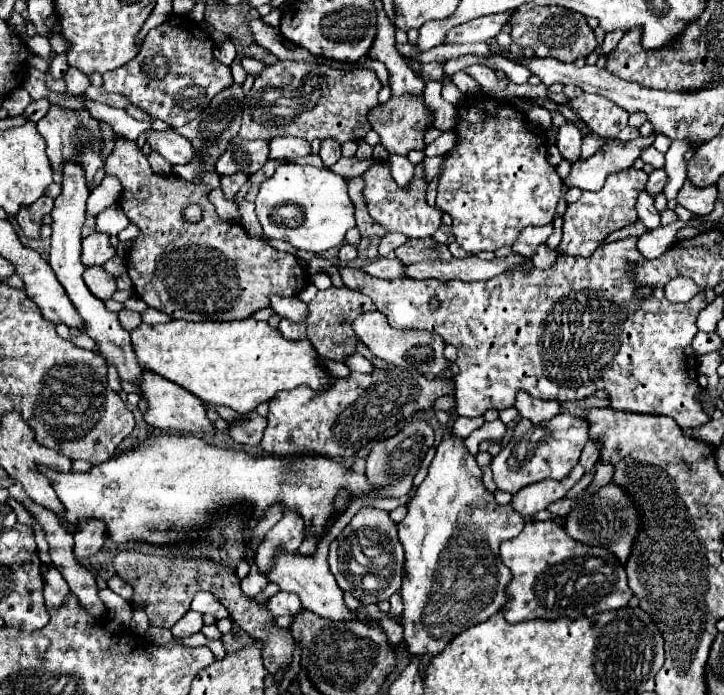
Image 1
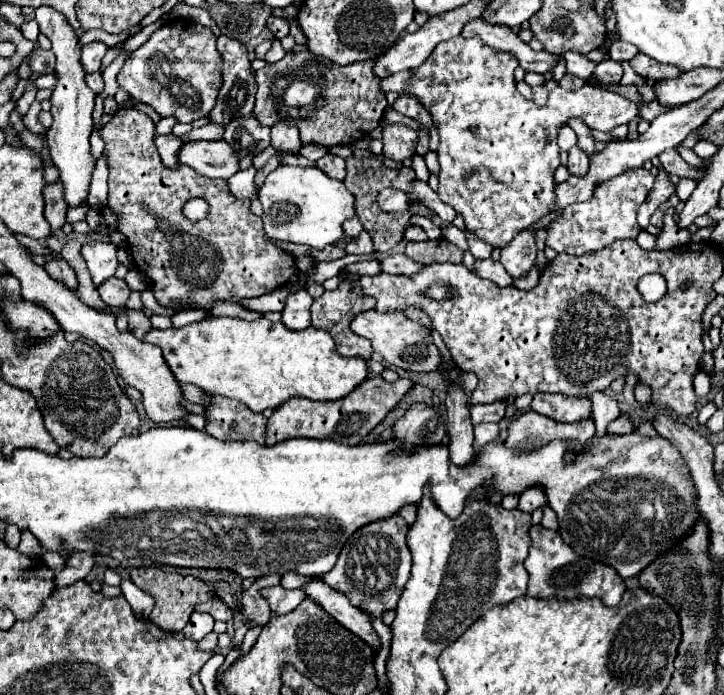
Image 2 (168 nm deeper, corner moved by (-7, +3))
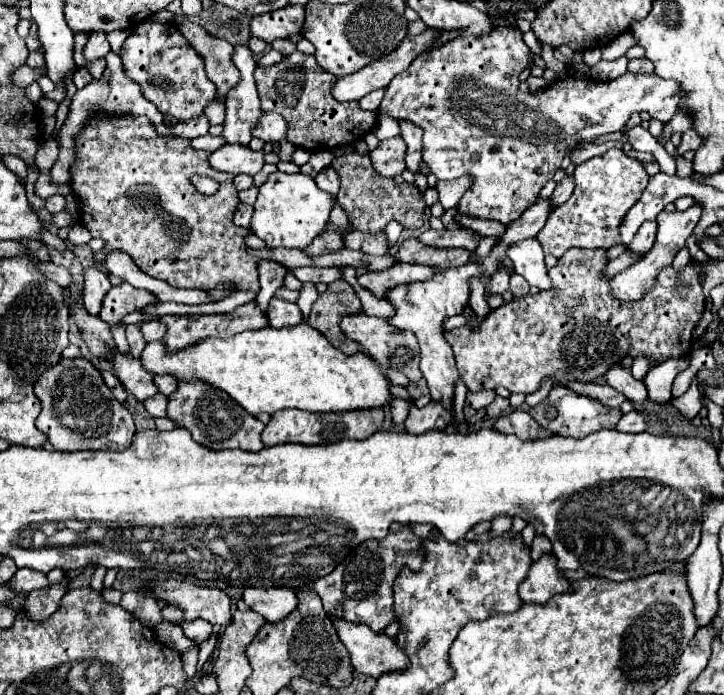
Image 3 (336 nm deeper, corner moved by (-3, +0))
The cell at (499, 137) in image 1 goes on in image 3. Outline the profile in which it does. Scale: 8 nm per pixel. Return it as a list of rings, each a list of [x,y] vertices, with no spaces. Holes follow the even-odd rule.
[[[496,28],[496,32],[492,32],[492,36],[464,36],[464,38],[452,38],[448,40],[446,44],[442,44],[440,48],[434,48],[434,50],[428,50],[424,54],[420,54],[408,70],[400,72],[398,76],[394,76],[394,80],[388,84],[386,88],[386,96],[378,108],[378,112],[388,112],[390,116],[394,116],[396,120],[410,120],[414,122],[416,126],[420,126],[424,130],[424,136],[422,136],[422,160],[428,164],[428,168],[432,170],[432,174],[438,178],[438,180],[454,180],[462,174],[470,174],[474,176],[474,182],[472,186],[464,192],[464,196],[460,198],[456,210],[462,214],[462,216],[470,216],[470,218],[484,218],[484,220],[496,220],[496,222],[502,222],[502,224],[512,224],[514,220],[518,220],[522,216],[522,212],[532,206],[536,200],[538,200],[538,194],[542,190],[542,186],[554,178],[554,172],[560,168],[562,164],[562,158],[564,158],[564,152],[572,146],[576,146],[578,142],[590,142],[594,140],[596,136],[602,136],[602,134],[610,134],[610,132],[620,132],[624,128],[624,124],[628,122],[630,114],[632,112],[648,112],[652,118],[660,120],[660,122],[668,122],[674,112],[678,110],[680,106],[680,100],[684,96],[684,90],[680,88],[680,84],[676,80],[664,80],[660,78],[658,74],[630,74],[626,72],[624,76],[616,78],[616,80],[610,80],[610,82],[598,82],[594,78],[582,78],[582,80],[576,80],[572,76],[564,78],[564,80],[556,80],[552,82],[548,88],[544,88],[540,94],[522,94],[518,90],[518,76],[524,68],[528,68],[528,60],[530,58],[530,50],[528,46],[524,44],[522,40],[522,32],[516,28],[516,30],[506,30],[506,28]]]

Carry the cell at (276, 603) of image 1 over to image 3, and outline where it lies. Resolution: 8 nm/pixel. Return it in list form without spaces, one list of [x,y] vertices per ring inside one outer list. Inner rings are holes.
[[[246,588],[244,602],[250,610],[262,614],[268,622],[286,618],[298,606],[296,594],[288,588]]]

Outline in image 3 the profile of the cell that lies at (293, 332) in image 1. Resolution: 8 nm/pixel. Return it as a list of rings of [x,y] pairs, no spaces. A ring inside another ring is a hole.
[[[278,298],[270,300],[270,308],[268,308],[266,316],[268,316],[268,322],[270,322],[272,328],[298,326],[298,324],[304,322],[298,304],[292,304],[292,302],[286,302],[286,300],[278,300]]]

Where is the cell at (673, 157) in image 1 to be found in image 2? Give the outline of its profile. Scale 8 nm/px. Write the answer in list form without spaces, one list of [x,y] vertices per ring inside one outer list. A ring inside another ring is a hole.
[[[680,179],[678,187],[676,187],[676,193],[678,193],[680,201],[684,201],[684,203],[686,203],[694,189],[696,189],[696,183],[694,183],[694,181],[690,181],[690,179]]]

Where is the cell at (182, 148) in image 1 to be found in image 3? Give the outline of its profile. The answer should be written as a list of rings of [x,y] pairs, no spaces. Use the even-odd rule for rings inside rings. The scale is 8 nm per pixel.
[[[224,144],[218,150],[208,154],[208,162],[214,170],[220,170],[220,172],[228,172],[234,176],[240,172],[246,172],[254,176],[264,166],[264,154],[262,150],[252,152],[248,146]]]

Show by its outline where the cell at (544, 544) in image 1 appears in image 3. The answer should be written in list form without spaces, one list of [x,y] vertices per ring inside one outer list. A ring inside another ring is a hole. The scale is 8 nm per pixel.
[[[542,554],[542,558],[530,566],[528,576],[520,582],[518,592],[522,602],[544,604],[554,594],[572,592],[572,584],[556,566],[556,558],[552,554]]]

